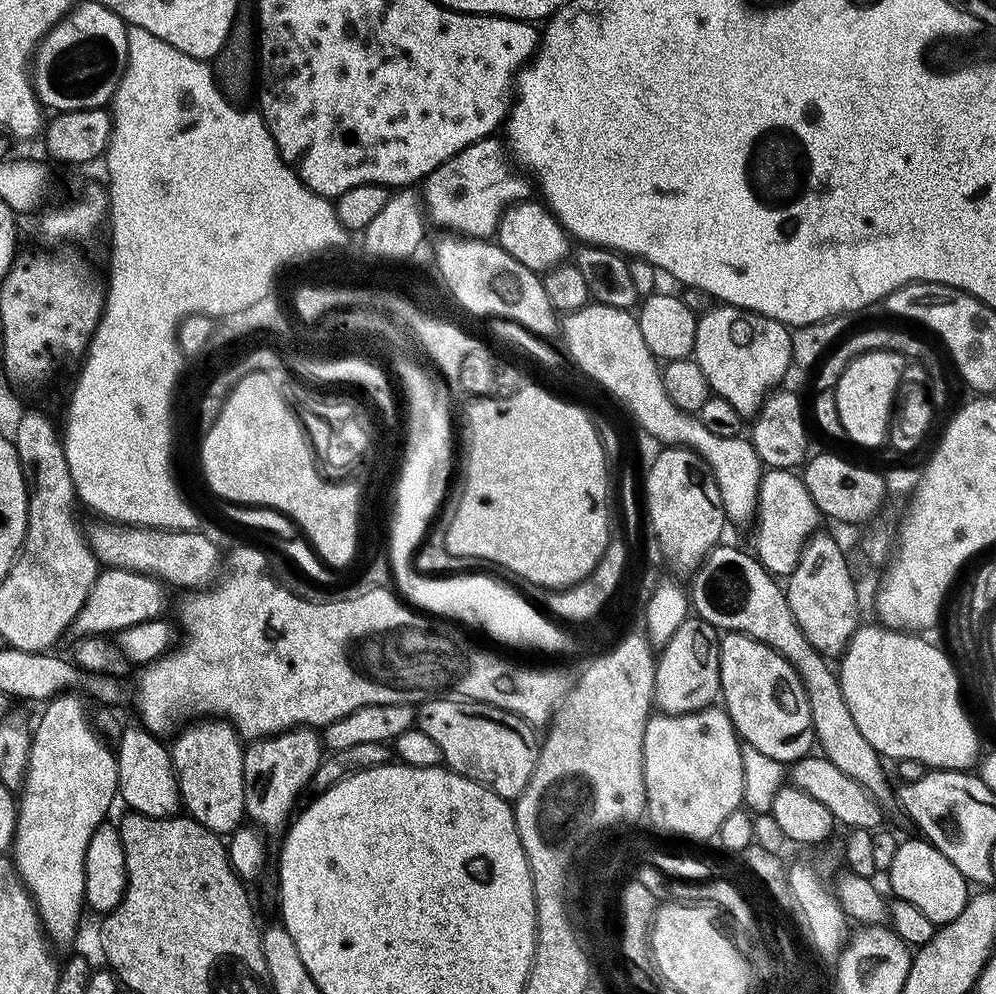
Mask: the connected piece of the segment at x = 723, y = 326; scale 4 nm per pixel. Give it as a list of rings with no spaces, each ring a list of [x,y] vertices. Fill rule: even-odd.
[[[721,303],[696,321],[694,359],[706,374],[709,389],[726,398],[740,416],[752,418],[770,393],[783,385],[784,375],[793,367],[792,334],[788,325],[774,318]]]

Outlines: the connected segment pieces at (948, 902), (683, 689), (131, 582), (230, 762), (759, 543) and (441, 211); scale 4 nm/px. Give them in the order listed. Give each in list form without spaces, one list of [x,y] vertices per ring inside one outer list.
[[[923,838],[916,840],[900,840],[898,850],[894,854],[894,862],[888,867],[886,879],[892,883],[893,893],[897,897],[916,906],[935,926],[943,926],[950,923],[968,904],[970,891],[969,881],[946,858],[946,854],[938,851],[933,844]]]
[[[689,616],[662,648],[656,663],[653,703],[663,715],[688,715],[711,707],[719,699],[719,637],[717,629],[708,622],[697,616]]]
[[[105,567],[97,571],[94,586],[90,586],[90,594],[78,610],[76,621],[72,623],[71,631],[77,632],[77,637],[103,636],[117,634],[126,627],[137,626],[140,622],[155,620],[164,608],[165,585],[154,576],[146,573],[136,573],[134,570]]]
[[[204,718],[199,722],[189,723],[188,726],[189,728],[170,744],[172,769],[176,771],[176,787],[183,811],[202,826],[206,826],[206,830],[216,833],[221,838],[227,837],[241,827],[246,820],[244,810],[245,745],[241,737],[236,735],[235,728],[223,719]]]
[[[769,468],[763,473],[757,492],[754,517],[756,533],[752,536],[754,555],[762,566],[776,578],[787,578],[796,568],[804,545],[813,532],[821,527],[822,515],[815,505],[803,479],[786,468]]]
[[[485,138],[477,144],[466,146],[424,177],[423,211],[431,223],[433,220],[438,227],[444,228],[440,230],[447,230],[457,236],[488,240],[495,237],[496,227],[500,225],[505,208],[533,195],[533,181],[514,167],[505,141],[496,139]]]

